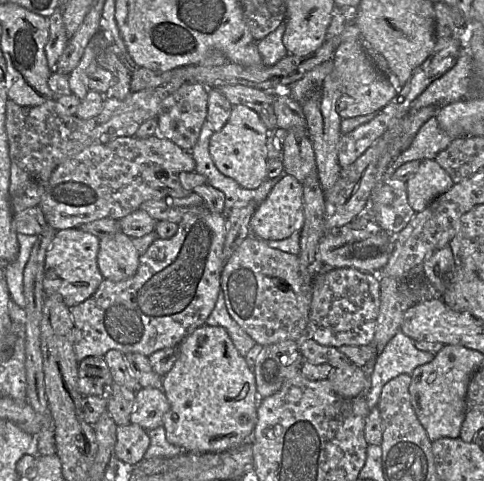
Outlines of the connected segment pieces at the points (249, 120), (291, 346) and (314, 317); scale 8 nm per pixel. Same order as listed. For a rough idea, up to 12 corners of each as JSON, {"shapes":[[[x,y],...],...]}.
{"shapes":[[[233,106],[210,137],[218,170],[243,188],[267,179],[269,132],[256,111]],[[298,343],[263,346],[252,369],[259,399],[299,372]],[[318,270],[307,334],[324,346],[371,345],[377,274]]]}

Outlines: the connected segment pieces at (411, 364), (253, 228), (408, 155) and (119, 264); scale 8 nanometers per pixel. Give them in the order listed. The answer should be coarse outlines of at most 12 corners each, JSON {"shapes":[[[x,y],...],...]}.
{"shapes":[[[399,330],[376,359],[365,398],[378,406],[383,386],[434,360]],[[285,174],[258,205],[250,234],[283,240],[304,224],[302,184]],[[436,117],[419,129],[411,145],[386,170],[433,160],[451,143]],[[123,232],[100,239],[97,264],[105,279],[137,272],[139,257]]]}

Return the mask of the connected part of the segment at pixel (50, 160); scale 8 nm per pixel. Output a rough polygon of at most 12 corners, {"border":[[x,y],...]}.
{"border":[[184,81],[105,96],[89,119],[56,99],[8,98],[12,213],[38,206],[54,169],[134,136]]}

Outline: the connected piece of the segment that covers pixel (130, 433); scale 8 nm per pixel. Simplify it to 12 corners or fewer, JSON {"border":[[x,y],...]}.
{"border":[[139,425],[116,429],[113,454],[137,465],[150,438]]}

